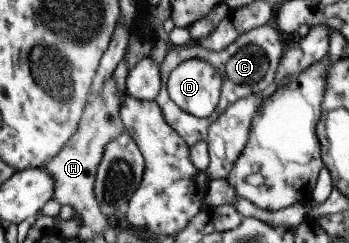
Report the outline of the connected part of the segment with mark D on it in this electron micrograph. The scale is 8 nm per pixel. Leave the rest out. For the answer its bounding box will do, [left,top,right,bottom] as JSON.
[167,60,222,117]

